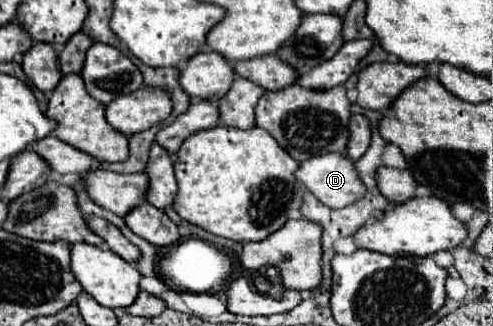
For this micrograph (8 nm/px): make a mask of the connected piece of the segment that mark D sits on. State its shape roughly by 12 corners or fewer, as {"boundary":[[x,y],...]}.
{"boundary":[[344,152],[302,162],[298,180],[326,206],[366,196]]}

